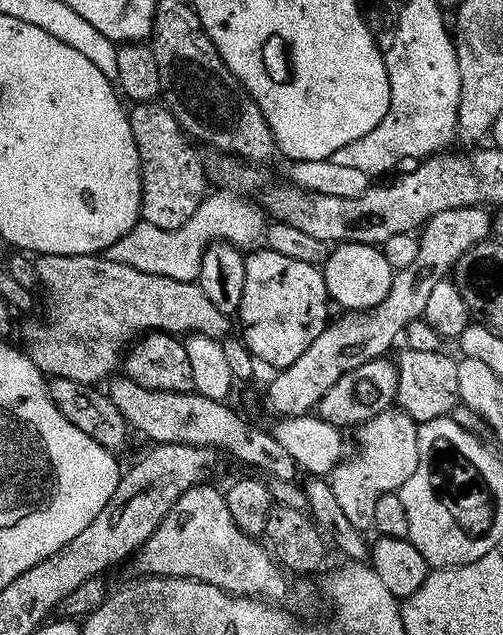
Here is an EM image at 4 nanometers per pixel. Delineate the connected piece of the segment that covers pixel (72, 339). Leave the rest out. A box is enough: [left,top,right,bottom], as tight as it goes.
[27,255,230,387]

